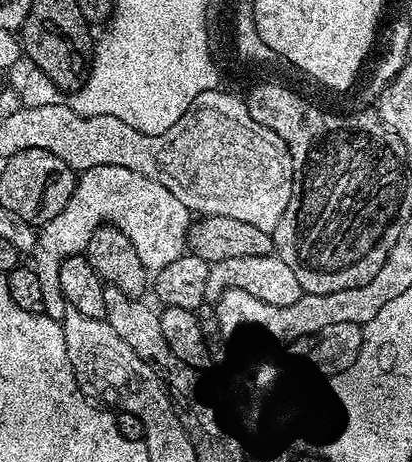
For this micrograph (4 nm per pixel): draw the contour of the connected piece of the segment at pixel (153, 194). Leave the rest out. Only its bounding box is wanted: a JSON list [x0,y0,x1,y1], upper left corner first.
[33,166,193,322]

